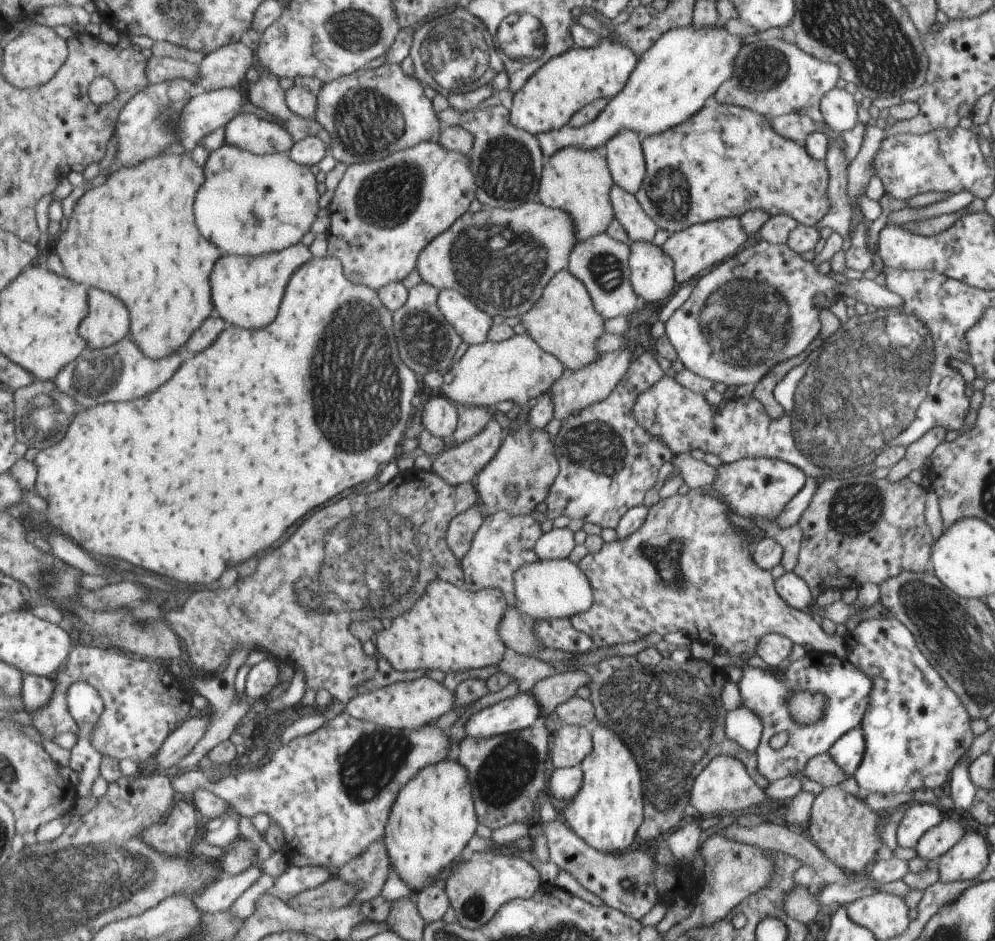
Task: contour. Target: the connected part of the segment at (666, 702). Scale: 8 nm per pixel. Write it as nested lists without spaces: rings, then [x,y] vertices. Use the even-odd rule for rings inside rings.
[[[678,647],[670,658],[662,658],[656,666],[644,666],[631,656],[611,656],[592,666],[570,666],[568,662],[556,665],[555,662],[544,662],[508,649],[507,656],[496,665],[463,672],[445,672],[444,686],[454,692],[466,678],[486,681],[490,675],[504,672],[516,679],[520,692],[528,693],[539,680],[556,672],[572,670],[584,670],[590,676],[587,686],[591,692],[589,699],[596,712],[595,723],[611,727],[624,740],[626,748],[632,750],[632,756],[638,764],[642,774],[642,794],[644,800],[648,800],[644,802],[644,822],[639,830],[642,840],[658,838],[660,834],[670,833],[674,826],[678,826],[690,798],[690,794],[684,794],[686,786],[697,780],[710,760],[718,755],[734,757],[743,762],[760,787],[766,788],[769,783],[757,771],[756,752],[748,751],[726,738],[724,720],[727,711],[720,699],[727,681],[726,672],[712,663],[692,658],[689,648]]]

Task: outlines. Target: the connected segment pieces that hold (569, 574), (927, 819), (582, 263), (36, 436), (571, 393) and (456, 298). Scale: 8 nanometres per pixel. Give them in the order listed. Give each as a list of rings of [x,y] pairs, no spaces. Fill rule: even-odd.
[[[567,558],[538,560],[524,565],[515,573],[515,607],[532,619],[571,618],[586,613],[592,606],[591,580],[579,564]]]
[[[913,802],[905,810],[898,825],[898,846],[915,848],[922,840],[923,834],[932,829],[932,826],[939,825],[943,817],[943,813],[931,803]]]
[[[606,233],[578,242],[570,254],[567,269],[583,281],[594,300],[595,309],[605,320],[635,313],[639,295],[631,284],[630,256],[631,247],[627,243],[613,239]]]
[[[37,379],[36,382],[32,383],[32,386],[17,390],[16,404],[17,435],[20,442],[42,451],[60,444],[66,438],[75,416],[80,411],[78,400],[74,396],[62,392],[58,388],[56,380]]]
[[[624,346],[616,352],[606,352],[602,357],[596,358],[582,370],[564,369],[563,377],[549,390],[550,398],[554,400],[554,416],[556,420],[566,420],[571,414],[579,413],[580,410],[586,409],[606,400],[611,393],[618,388],[618,384],[623,380],[622,376],[627,374],[628,364],[630,364],[630,348]]]
[[[442,289],[438,295],[438,307],[444,318],[469,345],[477,345],[487,340],[492,328],[492,317],[478,306],[464,298],[454,289]]]

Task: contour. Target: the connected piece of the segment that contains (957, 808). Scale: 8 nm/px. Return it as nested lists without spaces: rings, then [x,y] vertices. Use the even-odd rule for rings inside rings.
[[[964,754],[964,757],[960,758],[958,764],[952,769],[951,781],[946,791],[954,800],[954,812],[962,817],[970,810],[977,791],[969,777],[970,764],[972,760],[968,760],[968,756]]]

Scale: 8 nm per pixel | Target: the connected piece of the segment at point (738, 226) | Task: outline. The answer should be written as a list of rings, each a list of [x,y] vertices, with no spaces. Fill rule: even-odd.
[[[740,217],[722,218],[712,222],[698,223],[681,230],[679,233],[672,233],[666,242],[661,245],[664,251],[676,262],[676,282],[682,285],[688,284],[694,276],[698,276],[702,270],[708,270],[710,266],[722,262],[724,258],[734,257],[734,252],[746,242],[747,230],[743,226]]]

